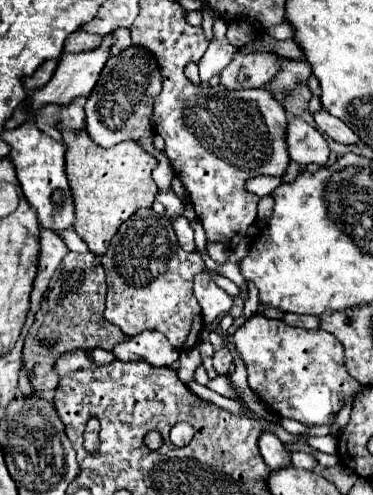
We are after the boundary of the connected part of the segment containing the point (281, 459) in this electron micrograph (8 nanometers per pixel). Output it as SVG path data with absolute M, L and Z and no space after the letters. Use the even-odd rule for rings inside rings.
M264 432L262 436L260 436L260 440L258 440L258 446L260 446L260 454L262 454L262 458L264 458L264 462L268 464L268 468L272 470L272 472L276 472L276 470L280 470L280 468L288 468L288 466L292 466L292 462L290 462L290 452L284 448L284 444L274 436L274 434L268 434L268 432Z

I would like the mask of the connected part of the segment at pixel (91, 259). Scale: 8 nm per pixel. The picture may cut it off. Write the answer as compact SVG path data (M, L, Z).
M68 252L60 266L56 268L50 286L44 294L42 306L36 312L36 322L26 334L24 340L24 370L28 372L30 384L34 390L54 390L58 384L58 376L54 374L54 362L60 354L70 350L86 350L86 348L104 348L112 350L118 342L130 340L118 326L106 322L102 318L106 300L106 280L104 268L96 254L78 254Z

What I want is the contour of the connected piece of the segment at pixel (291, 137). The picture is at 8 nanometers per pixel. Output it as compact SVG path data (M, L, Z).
M294 118L288 122L286 142L288 142L290 158L300 166L308 166L308 164L326 166L330 156L328 142L316 128L306 124L302 118Z

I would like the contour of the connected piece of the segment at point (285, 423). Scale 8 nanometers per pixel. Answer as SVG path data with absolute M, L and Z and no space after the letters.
M281 418L280 425L286 431L296 435L306 434L309 430L309 428L307 426L304 426L302 423L287 418L283 418L283 419Z

